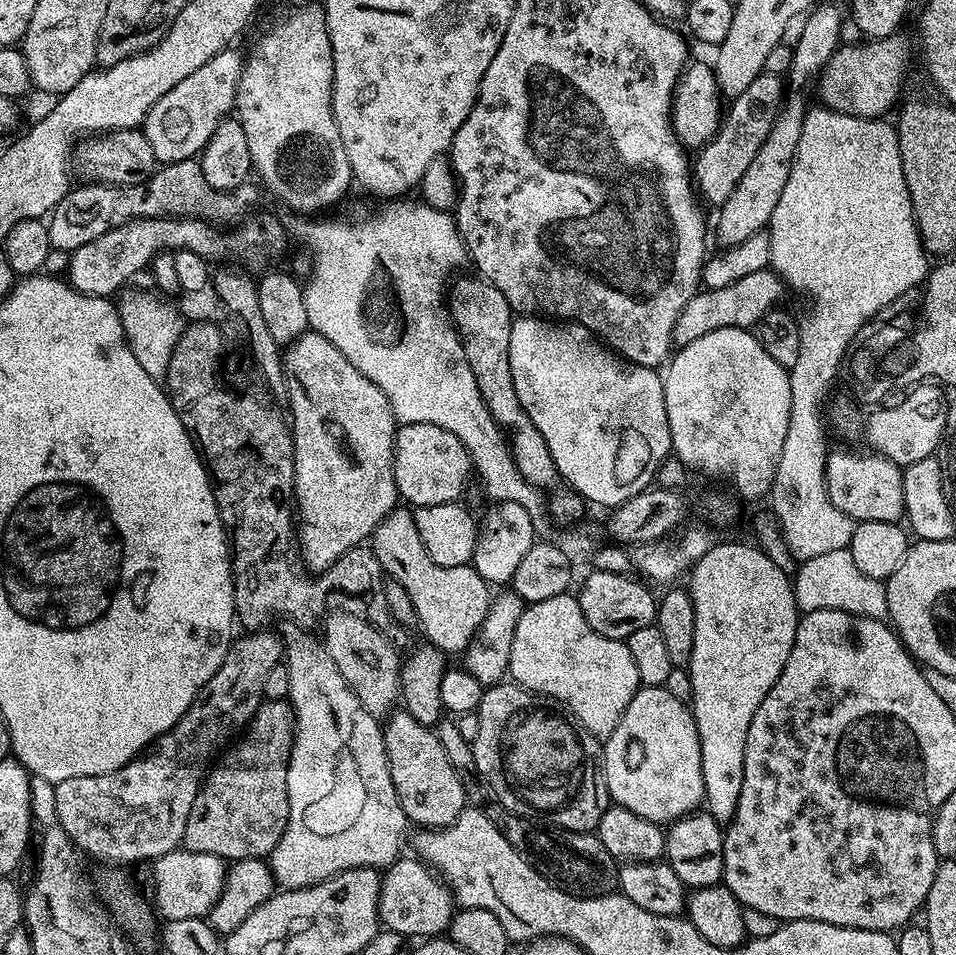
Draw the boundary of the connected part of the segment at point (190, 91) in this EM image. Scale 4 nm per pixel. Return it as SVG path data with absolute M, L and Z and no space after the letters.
M229 46L214 54L210 62L198 66L194 74L186 74L174 90L166 90L166 94L162 94L142 125L146 142L150 142L150 147L154 149L157 165L191 160L203 153L218 126L235 109L236 91L245 63L245 57L240 57L236 46Z

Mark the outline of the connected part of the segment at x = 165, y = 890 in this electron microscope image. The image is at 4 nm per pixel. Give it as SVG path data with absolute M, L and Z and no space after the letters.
M183 846L151 861L150 868L152 900L156 903L157 910L164 915L165 921L207 917L214 902L218 902L218 894L222 894L222 886L228 873L228 864L224 858L214 854L188 852Z

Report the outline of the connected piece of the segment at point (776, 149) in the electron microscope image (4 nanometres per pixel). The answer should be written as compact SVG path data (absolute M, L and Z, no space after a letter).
M800 100L783 101L770 134L766 134L766 142L762 142L762 146L758 146L758 154L754 154L754 162L746 166L746 174L742 174L742 179L734 186L734 194L730 194L730 198L719 205L716 236L721 240L721 245L741 244L750 238L750 234L767 229L768 220L774 214L774 206L782 194L782 186L786 186L786 178L790 178L790 166L798 150L805 111L806 104Z

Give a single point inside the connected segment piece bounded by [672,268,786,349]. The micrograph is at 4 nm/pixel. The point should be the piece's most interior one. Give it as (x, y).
(742, 304)

